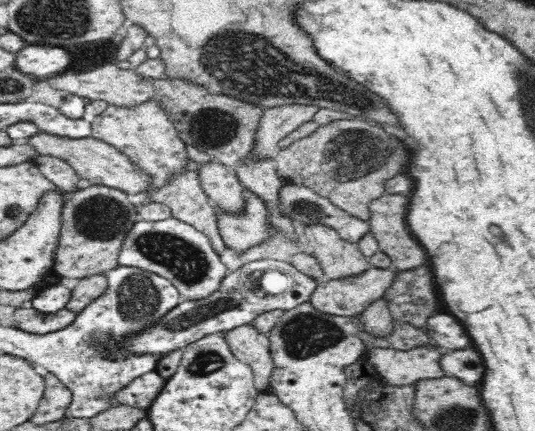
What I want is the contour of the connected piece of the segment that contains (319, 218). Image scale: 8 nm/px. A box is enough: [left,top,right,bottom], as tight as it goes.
[279,182,370,243]

